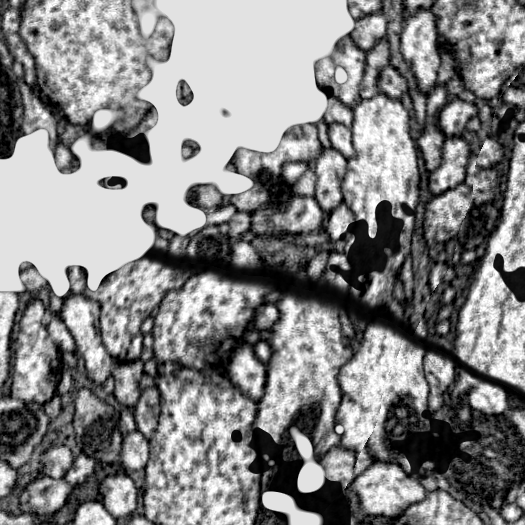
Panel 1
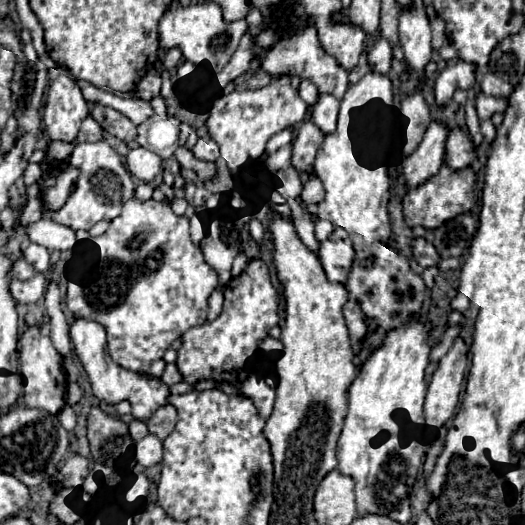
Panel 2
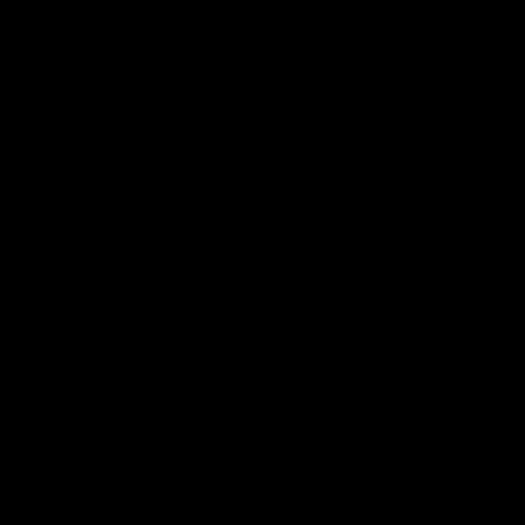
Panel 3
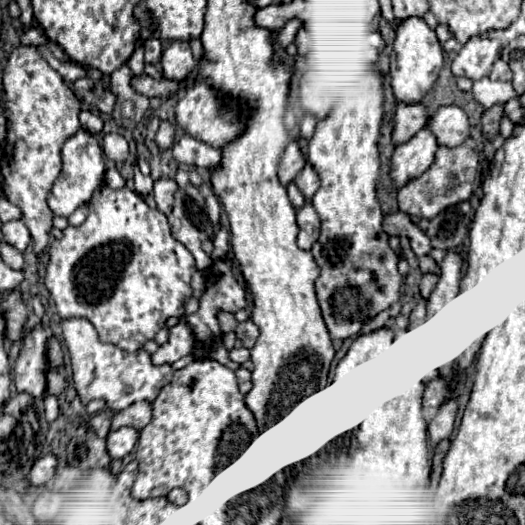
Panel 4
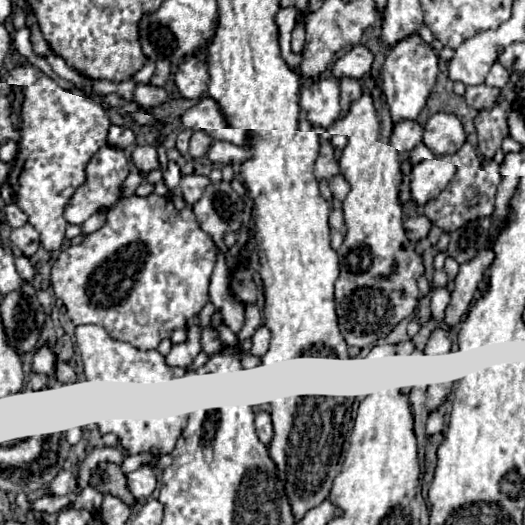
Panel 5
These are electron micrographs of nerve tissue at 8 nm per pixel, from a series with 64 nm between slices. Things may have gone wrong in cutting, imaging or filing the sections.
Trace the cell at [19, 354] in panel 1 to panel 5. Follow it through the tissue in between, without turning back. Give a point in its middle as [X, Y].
[45, 361]

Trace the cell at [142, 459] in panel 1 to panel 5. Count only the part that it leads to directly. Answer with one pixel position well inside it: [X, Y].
[141, 483]

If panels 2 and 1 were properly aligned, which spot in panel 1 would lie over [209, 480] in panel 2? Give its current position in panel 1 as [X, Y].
[197, 494]

